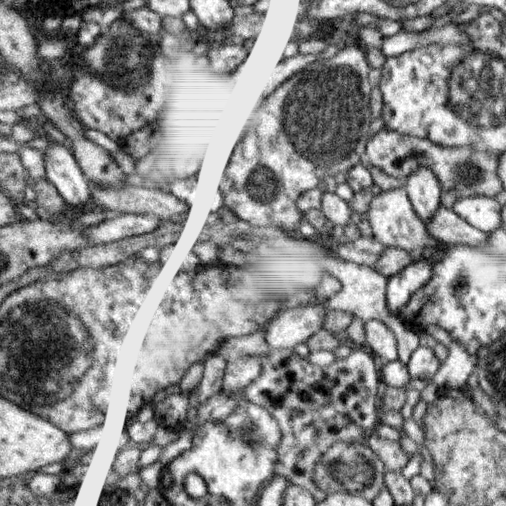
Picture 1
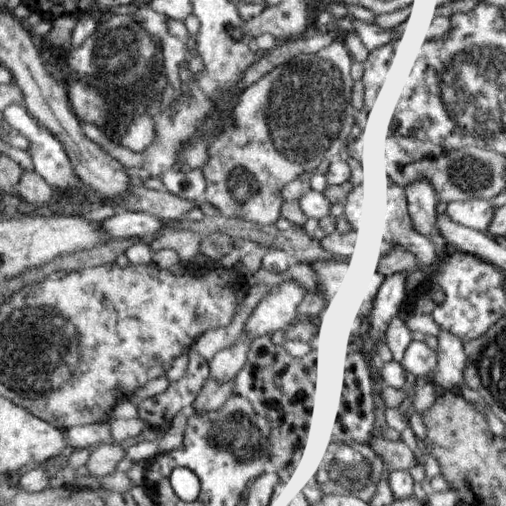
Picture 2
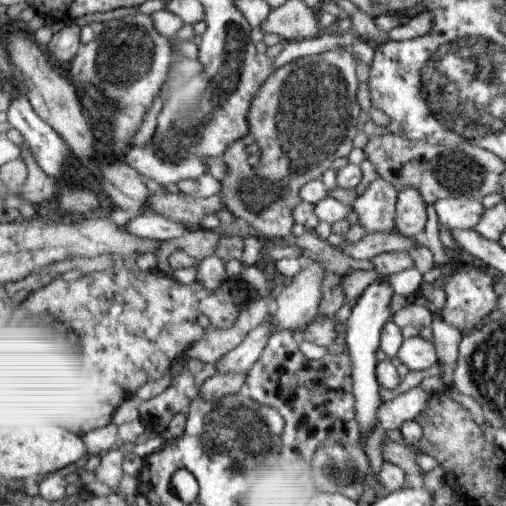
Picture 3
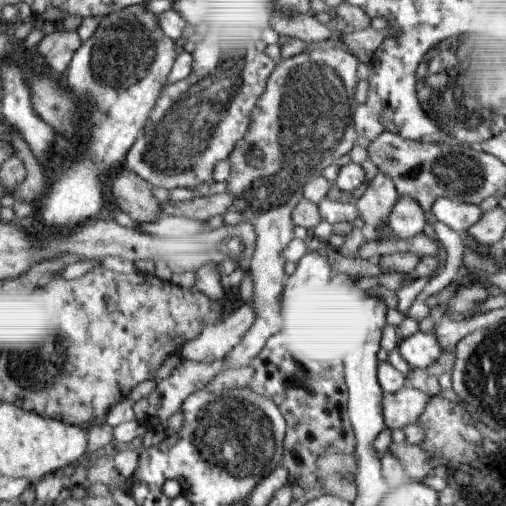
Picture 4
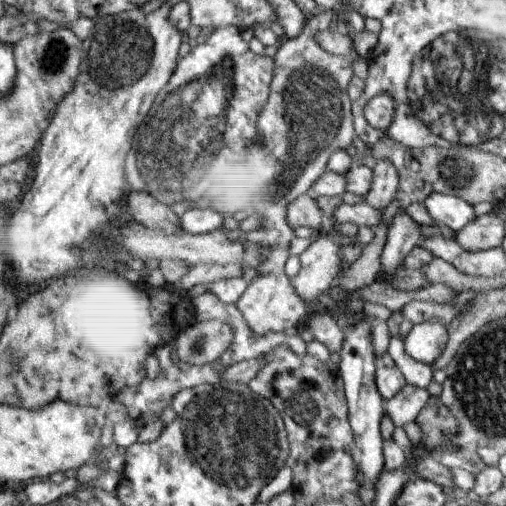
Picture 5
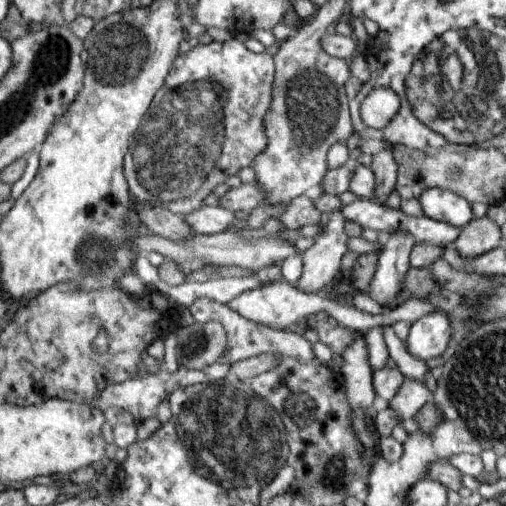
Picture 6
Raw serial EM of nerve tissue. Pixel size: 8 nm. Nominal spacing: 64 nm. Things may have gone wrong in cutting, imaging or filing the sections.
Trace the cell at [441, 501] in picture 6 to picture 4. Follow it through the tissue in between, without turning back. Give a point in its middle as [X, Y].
[411, 505]

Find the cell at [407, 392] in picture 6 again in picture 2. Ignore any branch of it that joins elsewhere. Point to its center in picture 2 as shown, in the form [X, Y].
[425, 397]

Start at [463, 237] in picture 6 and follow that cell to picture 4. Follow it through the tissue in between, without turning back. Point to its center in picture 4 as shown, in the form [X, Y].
[489, 232]

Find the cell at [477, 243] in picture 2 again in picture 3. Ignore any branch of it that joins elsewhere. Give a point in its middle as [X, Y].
[492, 252]

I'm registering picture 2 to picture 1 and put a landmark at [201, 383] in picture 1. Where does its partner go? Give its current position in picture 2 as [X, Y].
[193, 381]

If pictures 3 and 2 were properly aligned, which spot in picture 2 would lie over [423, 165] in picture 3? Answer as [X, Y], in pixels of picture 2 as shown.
[433, 168]

